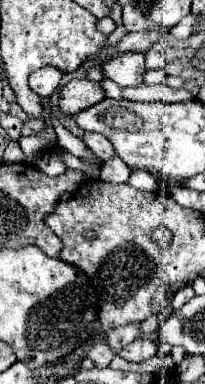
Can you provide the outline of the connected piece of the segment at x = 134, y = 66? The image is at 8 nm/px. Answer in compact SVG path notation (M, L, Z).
M120 54L104 64L104 76L118 86L140 86L144 72L144 54Z

